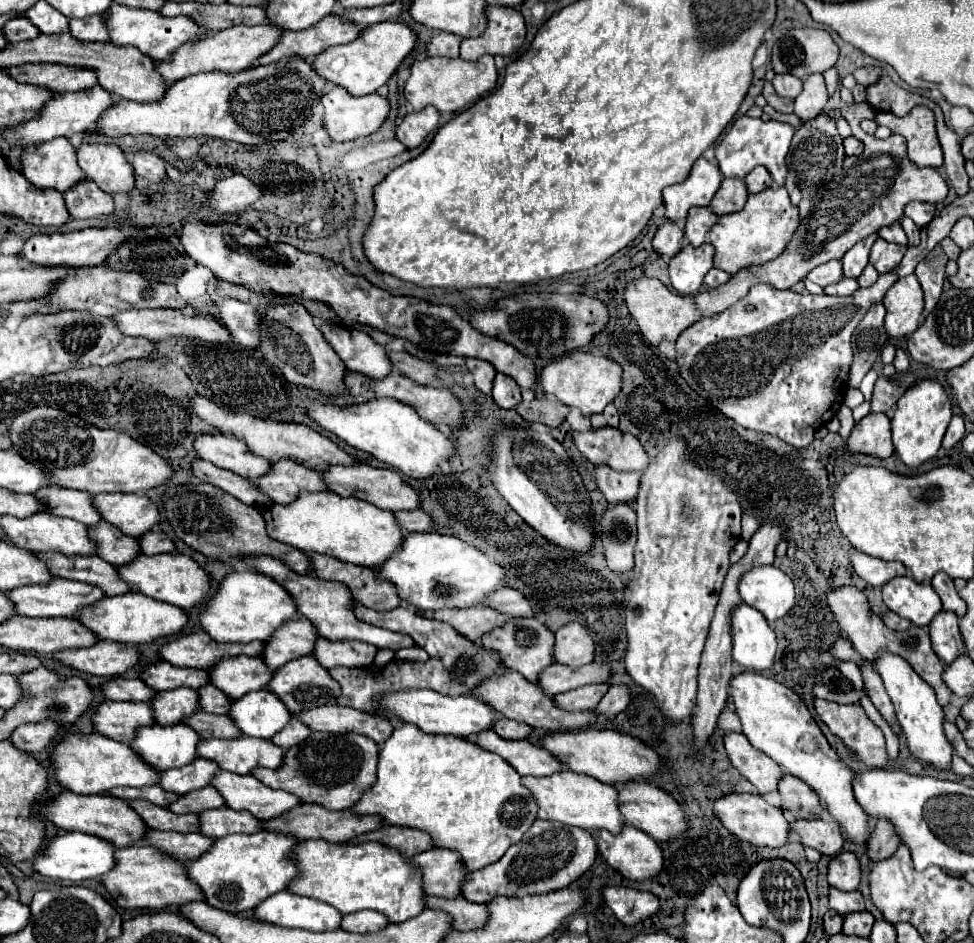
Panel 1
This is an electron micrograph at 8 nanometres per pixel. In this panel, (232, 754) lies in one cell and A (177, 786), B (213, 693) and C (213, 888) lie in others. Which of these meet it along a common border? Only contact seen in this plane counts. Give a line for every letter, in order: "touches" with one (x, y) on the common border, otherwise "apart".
A: touches (211, 760)
B: apart
C: apart

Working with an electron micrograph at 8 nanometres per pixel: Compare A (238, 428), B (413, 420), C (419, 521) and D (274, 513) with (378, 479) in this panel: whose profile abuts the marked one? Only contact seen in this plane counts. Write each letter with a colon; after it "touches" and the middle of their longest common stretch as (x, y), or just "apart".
A: touches (342, 465)
B: touches (400, 473)
C: touches (407, 510)
D: touches (363, 500)

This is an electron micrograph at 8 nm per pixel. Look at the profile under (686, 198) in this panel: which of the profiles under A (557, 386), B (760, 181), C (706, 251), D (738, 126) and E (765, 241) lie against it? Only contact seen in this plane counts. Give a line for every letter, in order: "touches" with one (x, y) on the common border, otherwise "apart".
A: apart
B: apart
C: apart
D: touches (719, 169)
E: apart

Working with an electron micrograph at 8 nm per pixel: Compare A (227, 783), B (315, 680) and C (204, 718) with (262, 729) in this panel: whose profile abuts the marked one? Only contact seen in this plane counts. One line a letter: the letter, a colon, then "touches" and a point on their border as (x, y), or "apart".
A: apart
B: touches (281, 700)
C: touches (236, 724)

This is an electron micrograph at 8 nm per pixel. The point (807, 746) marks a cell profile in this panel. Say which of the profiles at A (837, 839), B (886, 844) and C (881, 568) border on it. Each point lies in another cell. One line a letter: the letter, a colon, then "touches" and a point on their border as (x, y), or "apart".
A: touches (840, 827)
B: touches (867, 843)
C: apart

